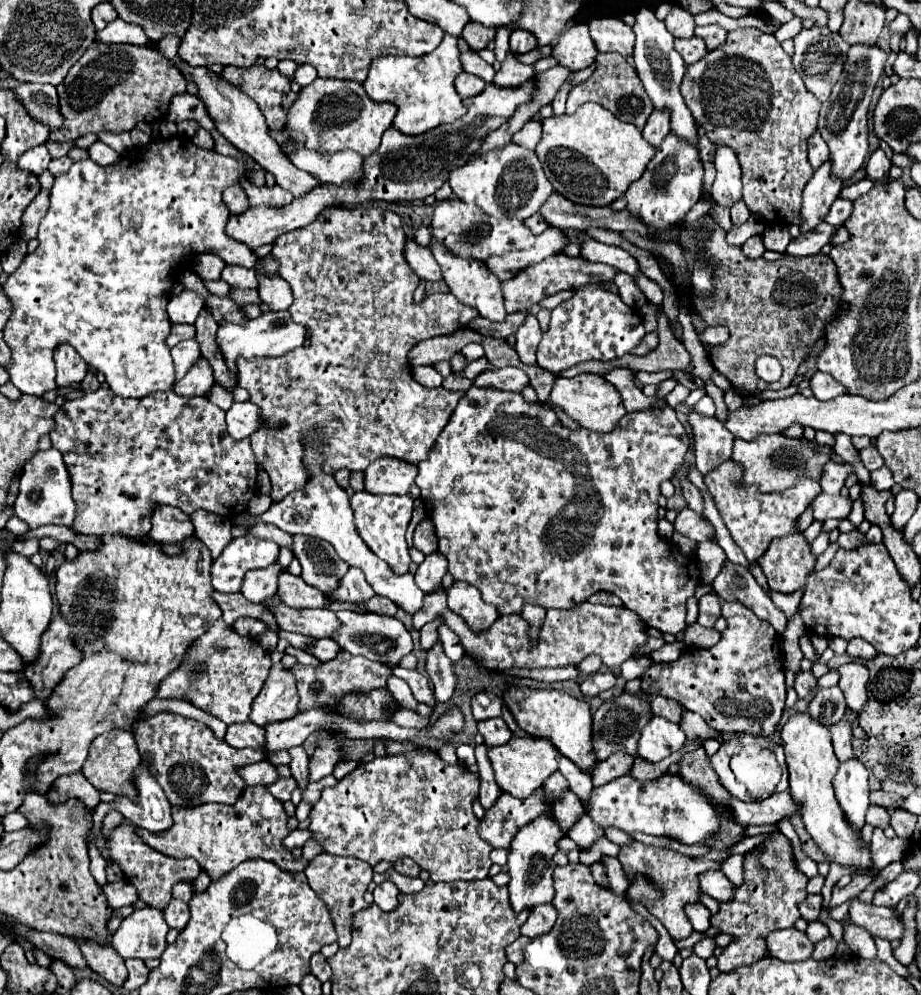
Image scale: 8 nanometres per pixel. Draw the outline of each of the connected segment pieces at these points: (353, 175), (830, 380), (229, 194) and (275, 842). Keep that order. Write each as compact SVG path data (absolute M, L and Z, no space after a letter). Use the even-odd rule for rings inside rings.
M286 127L282 129L268 129L268 133L274 137L278 143L280 151L284 157L298 169L312 173L318 177L322 183L330 185L342 185L342 183L352 183L356 185L362 179L364 171L364 161L354 153L352 149L346 149L342 153L314 153L312 149L304 147L304 137L302 133L294 133ZM292 141L294 149L288 151L286 145Z
M816 371L816 375L810 379L810 389L814 391L814 397L826 401L826 399L834 399L842 393L846 393L846 389L842 389L842 385L838 385L838 381L834 377L830 377L828 373Z
M232 185L232 187L226 189L226 193L222 193L222 195L224 195L224 203L226 203L226 207L228 207L228 211L230 211L232 215L244 213L244 211L250 207L244 189L238 187L238 185Z
M264 785L248 787L234 805L208 803L192 809L174 807L172 817L174 825L166 833L154 835L146 829L138 829L138 835L162 855L168 855L172 859L196 859L202 871L206 871L212 881L218 881L236 865L248 859L272 861L288 873L300 873L308 865L306 859L294 859L290 849L282 845L284 837L290 833L288 815L284 811L282 801L278 801Z

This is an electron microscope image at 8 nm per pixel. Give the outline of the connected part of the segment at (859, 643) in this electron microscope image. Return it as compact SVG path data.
M858 637L848 643L846 653L848 653L852 659L874 659L874 657L876 657L876 649L874 649L868 641L862 641L862 639L858 639Z

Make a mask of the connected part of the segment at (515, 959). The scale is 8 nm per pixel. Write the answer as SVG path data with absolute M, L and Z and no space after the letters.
M518 937L514 943L510 943L508 947L506 947L506 957L508 957L508 961L510 963L514 963L514 965L518 965L518 963L522 963L522 947L528 943L530 939L528 937Z

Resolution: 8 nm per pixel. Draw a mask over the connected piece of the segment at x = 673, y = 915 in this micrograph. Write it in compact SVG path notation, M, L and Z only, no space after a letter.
M726 825L726 829L722 829L722 833L714 833L712 839L716 839L714 843L708 843L708 839L704 841L704 845L710 849L706 855L702 857L690 857L690 855L680 855L678 851L672 851L668 847L656 847L656 845L644 845L644 843L636 843L632 841L630 845L622 845L620 853L618 853L618 861L622 863L622 869L628 877L628 881L634 881L636 875L644 875L650 877L650 881L658 881L658 885L662 885L662 889L666 889L666 893L662 893L662 901L658 901L658 905L650 905L650 913L666 927L666 931L670 933L670 937L674 939L688 939L692 935L692 925L684 913L684 905L688 903L698 903L700 901L700 885L698 885L698 875L704 871L718 871L724 859L730 857L728 849L742 841L746 837L744 827L740 825Z

